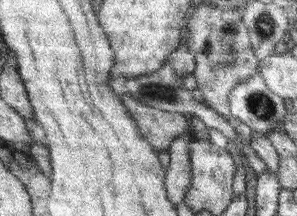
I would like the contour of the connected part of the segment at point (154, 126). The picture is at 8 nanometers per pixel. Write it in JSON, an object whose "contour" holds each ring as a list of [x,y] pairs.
{"contour":[[[125,96],[122,101],[138,122],[143,136],[158,153],[169,153],[173,141],[191,129],[190,119],[181,113],[147,106],[134,96]]]}

